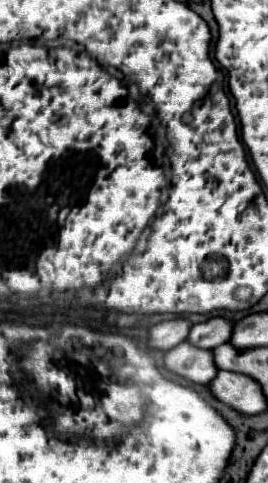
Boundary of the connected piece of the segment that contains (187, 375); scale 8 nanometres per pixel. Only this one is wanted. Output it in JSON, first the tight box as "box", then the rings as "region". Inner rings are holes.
{"box":[164,343,218,385],"region":[[[180,343],[170,349],[164,355],[164,367],[194,385],[208,385],[218,373],[212,361],[212,351],[202,351],[188,343]]]}

